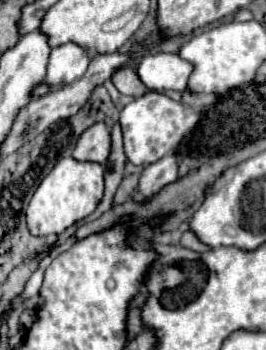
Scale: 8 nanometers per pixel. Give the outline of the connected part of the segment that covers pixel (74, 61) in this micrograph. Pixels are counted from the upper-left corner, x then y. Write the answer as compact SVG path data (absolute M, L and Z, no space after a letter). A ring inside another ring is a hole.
M66 43L62 47L52 49L44 83L48 83L50 87L74 83L76 79L80 79L86 73L90 59L92 57L86 55L82 47L74 47L74 43Z

